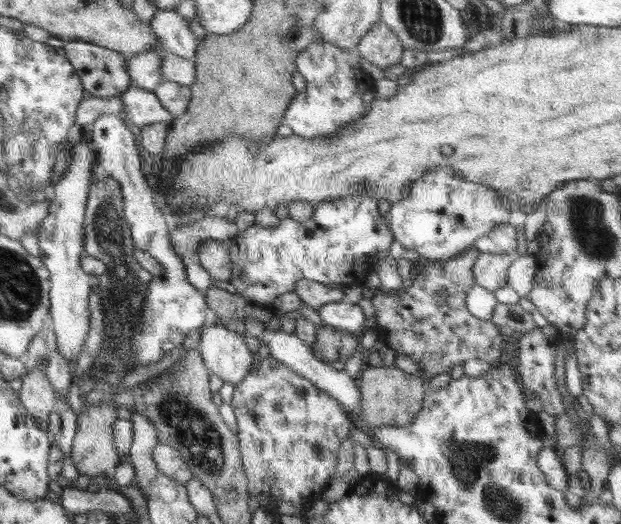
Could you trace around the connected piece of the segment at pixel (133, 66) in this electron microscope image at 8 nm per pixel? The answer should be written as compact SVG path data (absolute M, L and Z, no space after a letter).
M153 48L148 52L134 54L132 60L127 60L126 72L132 84L153 91L163 80L161 62L165 52Z

